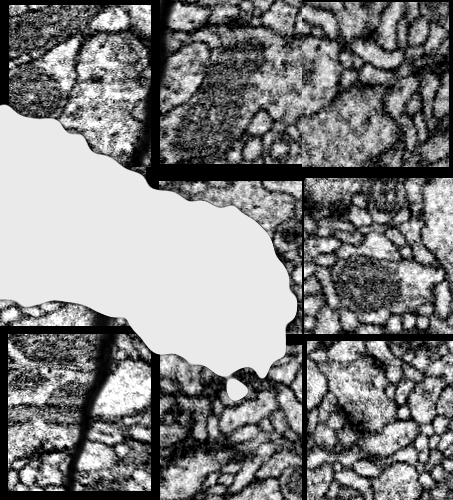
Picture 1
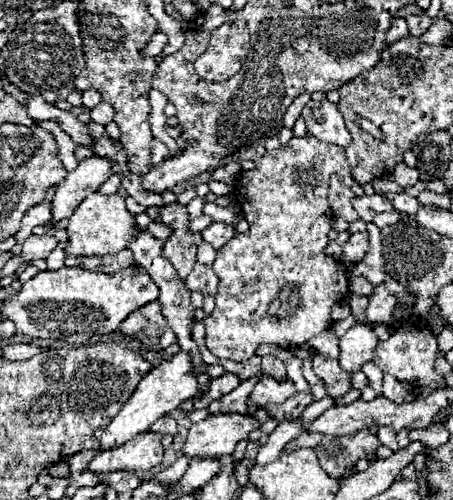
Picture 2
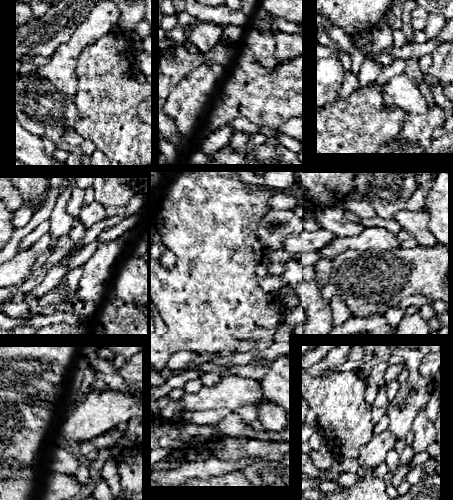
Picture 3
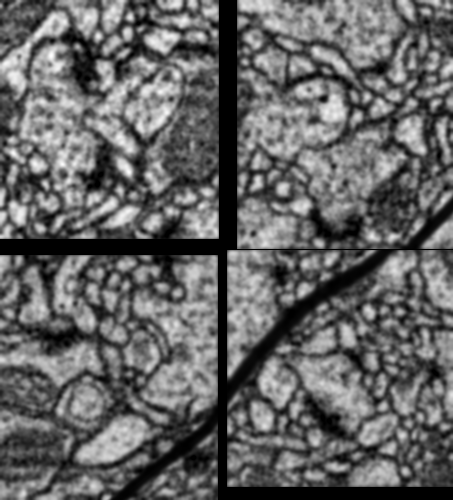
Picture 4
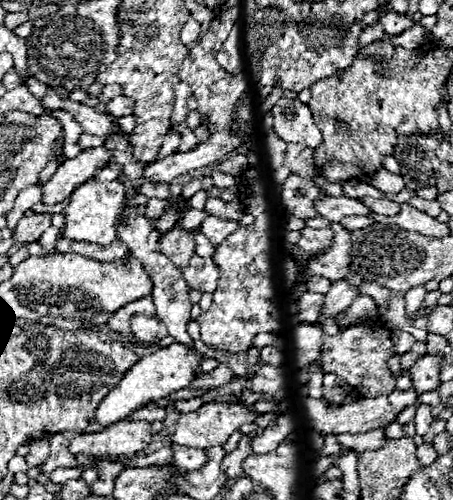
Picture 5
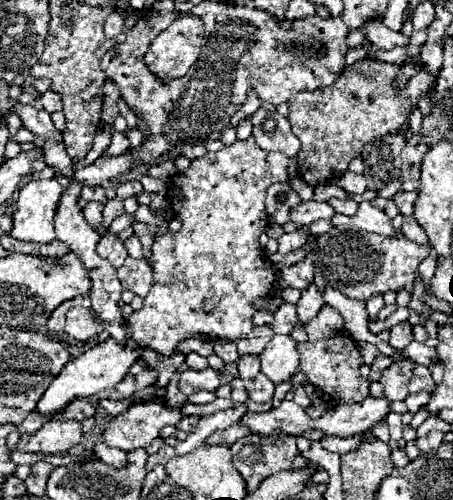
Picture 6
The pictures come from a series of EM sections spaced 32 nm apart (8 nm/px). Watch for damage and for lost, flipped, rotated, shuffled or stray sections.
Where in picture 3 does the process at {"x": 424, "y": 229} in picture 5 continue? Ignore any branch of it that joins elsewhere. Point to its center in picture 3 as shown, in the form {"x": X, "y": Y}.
{"x": 373, "y": 238}

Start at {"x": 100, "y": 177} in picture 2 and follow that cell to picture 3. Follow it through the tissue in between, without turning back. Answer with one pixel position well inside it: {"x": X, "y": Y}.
{"x": 10, "y": 273}

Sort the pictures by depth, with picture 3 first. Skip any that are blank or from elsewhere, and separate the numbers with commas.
3, 4, 1, 6, 5, 2

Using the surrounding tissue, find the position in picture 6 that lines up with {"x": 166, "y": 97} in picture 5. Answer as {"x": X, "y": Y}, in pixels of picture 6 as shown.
{"x": 92, "y": 92}

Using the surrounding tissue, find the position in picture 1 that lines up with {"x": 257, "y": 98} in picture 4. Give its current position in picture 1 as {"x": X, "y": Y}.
{"x": 266, "y": 58}

